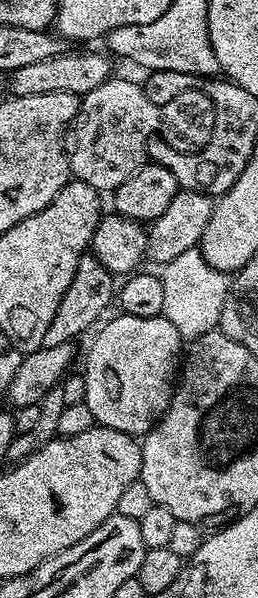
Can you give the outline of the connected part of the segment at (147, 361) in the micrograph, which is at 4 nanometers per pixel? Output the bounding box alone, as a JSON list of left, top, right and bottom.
[84,314,184,438]

